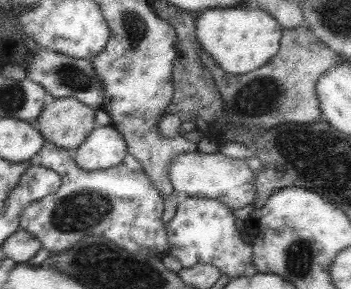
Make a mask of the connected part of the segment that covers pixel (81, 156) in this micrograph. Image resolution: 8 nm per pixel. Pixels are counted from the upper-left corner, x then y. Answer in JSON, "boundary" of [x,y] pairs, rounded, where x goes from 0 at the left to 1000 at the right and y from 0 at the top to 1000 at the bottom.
{"boundary":[[[274,436],[214,516],[214,564],[234,588],[305,588],[336,574],[362,536],[353,474],[328,439]]]}

